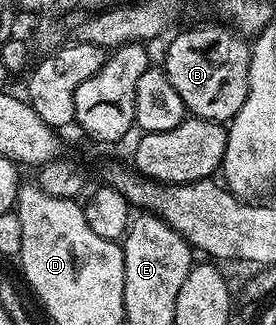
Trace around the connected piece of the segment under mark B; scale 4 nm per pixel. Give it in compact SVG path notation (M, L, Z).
M219 24L184 29L166 48L164 71L191 117L229 122L248 98L250 44L237 31Z

